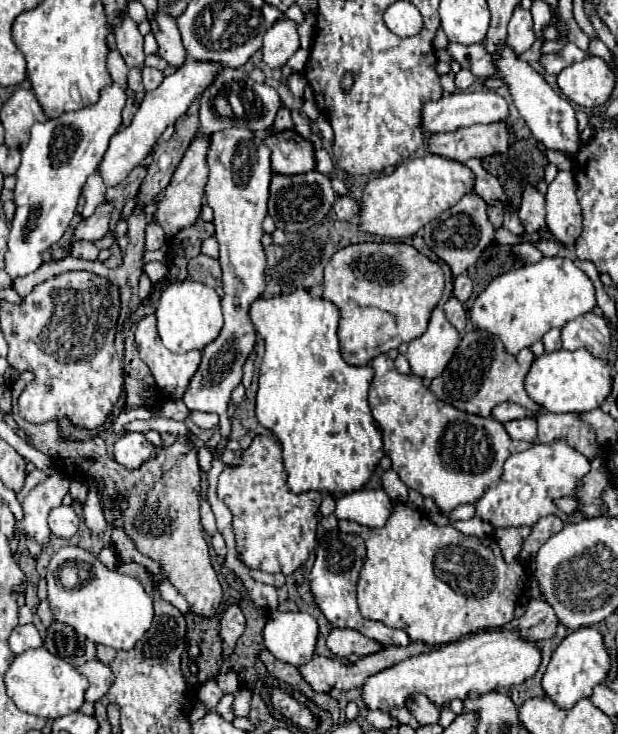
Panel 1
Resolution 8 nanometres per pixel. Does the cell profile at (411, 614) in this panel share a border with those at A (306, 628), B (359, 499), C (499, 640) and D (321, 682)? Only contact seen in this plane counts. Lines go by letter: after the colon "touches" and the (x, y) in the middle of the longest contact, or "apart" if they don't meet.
A: apart
B: touches (368, 525)
C: touches (465, 636)
D: touches (426, 643)

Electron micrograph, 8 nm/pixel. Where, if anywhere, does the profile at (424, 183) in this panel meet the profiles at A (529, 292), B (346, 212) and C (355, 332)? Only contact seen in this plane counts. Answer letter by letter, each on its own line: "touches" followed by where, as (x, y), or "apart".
A: apart
B: touches (359, 210)
C: touches (393, 240)

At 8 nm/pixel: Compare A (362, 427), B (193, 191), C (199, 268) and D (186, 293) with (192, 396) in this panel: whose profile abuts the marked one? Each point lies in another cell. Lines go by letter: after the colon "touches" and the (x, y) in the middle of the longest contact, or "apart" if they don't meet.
A: touches (250, 317)
B: touches (208, 168)
C: touches (221, 277)
D: touches (222, 324)

